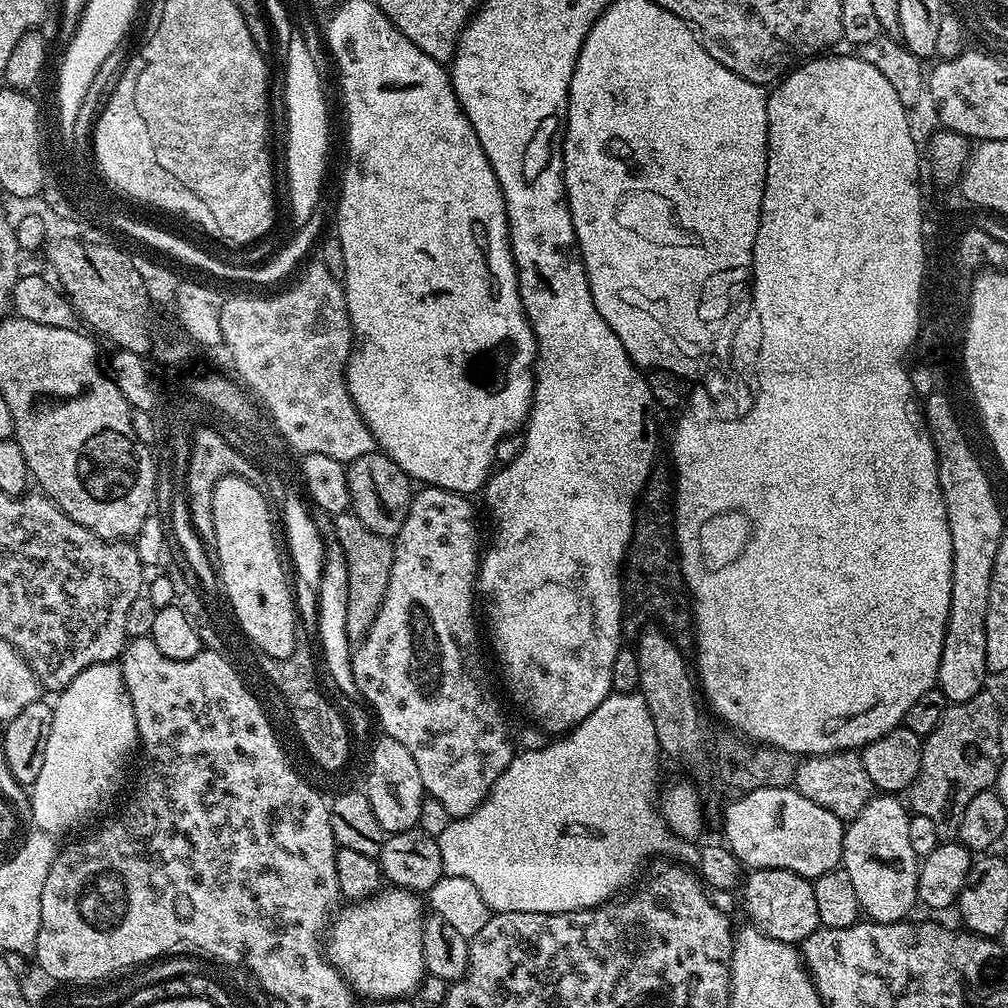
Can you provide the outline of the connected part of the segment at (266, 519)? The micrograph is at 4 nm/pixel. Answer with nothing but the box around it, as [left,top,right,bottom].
[212,476,296,660]

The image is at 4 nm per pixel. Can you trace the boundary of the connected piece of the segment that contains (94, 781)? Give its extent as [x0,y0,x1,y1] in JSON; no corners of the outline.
[30,663,138,838]

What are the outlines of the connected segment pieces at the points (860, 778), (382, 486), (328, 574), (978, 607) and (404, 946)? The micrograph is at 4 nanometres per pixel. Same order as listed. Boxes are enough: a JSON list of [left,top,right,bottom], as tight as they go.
[[796,750,874,822],[346,450,414,538],[311,507,361,700],[922,392,1006,704],[326,887,426,1000]]

